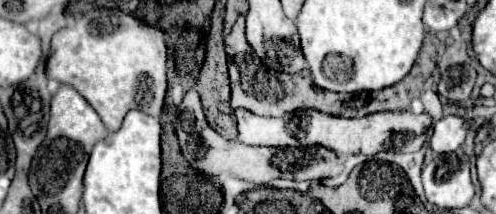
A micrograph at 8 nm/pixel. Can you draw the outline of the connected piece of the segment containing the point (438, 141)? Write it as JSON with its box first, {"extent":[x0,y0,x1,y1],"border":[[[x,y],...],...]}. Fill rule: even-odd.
{"extent":[430,115,470,153],"border":[[[446,115],[434,125],[430,147],[434,153],[456,151],[470,131],[470,121],[460,115]]]}

